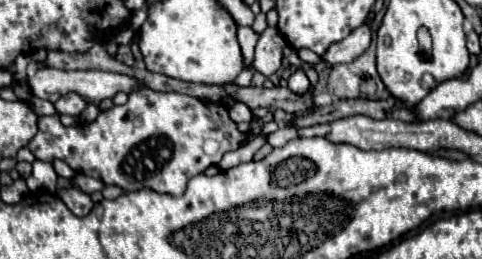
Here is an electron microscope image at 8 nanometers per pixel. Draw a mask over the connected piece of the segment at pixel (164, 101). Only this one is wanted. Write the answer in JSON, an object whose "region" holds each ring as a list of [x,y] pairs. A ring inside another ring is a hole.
{"region":[[[144,87],[142,91],[132,91],[124,105],[114,105],[108,111],[100,111],[100,115],[92,123],[82,123],[82,127],[80,125],[64,127],[58,115],[40,117],[38,133],[26,147],[34,153],[36,159],[42,159],[42,161],[62,159],[74,171],[92,171],[92,175],[100,179],[104,185],[116,185],[126,193],[152,189],[166,195],[182,195],[192,177],[204,173],[204,169],[210,165],[218,165],[226,151],[238,149],[248,139],[250,139],[250,133],[238,131],[236,123],[228,117],[226,105],[222,107],[220,103],[200,101],[176,91],[152,91]],[[206,139],[216,139],[220,143],[218,153],[208,155],[204,151]]]}

